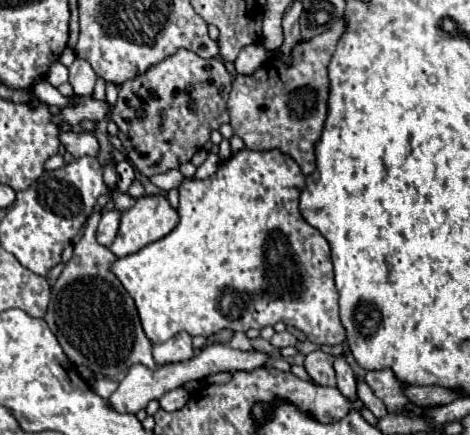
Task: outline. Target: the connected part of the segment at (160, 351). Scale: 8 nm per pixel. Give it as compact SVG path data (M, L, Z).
M177 333L169 341L153 345L153 359L157 365L179 363L179 361L187 361L191 357L193 357L193 345L191 345L189 333Z

